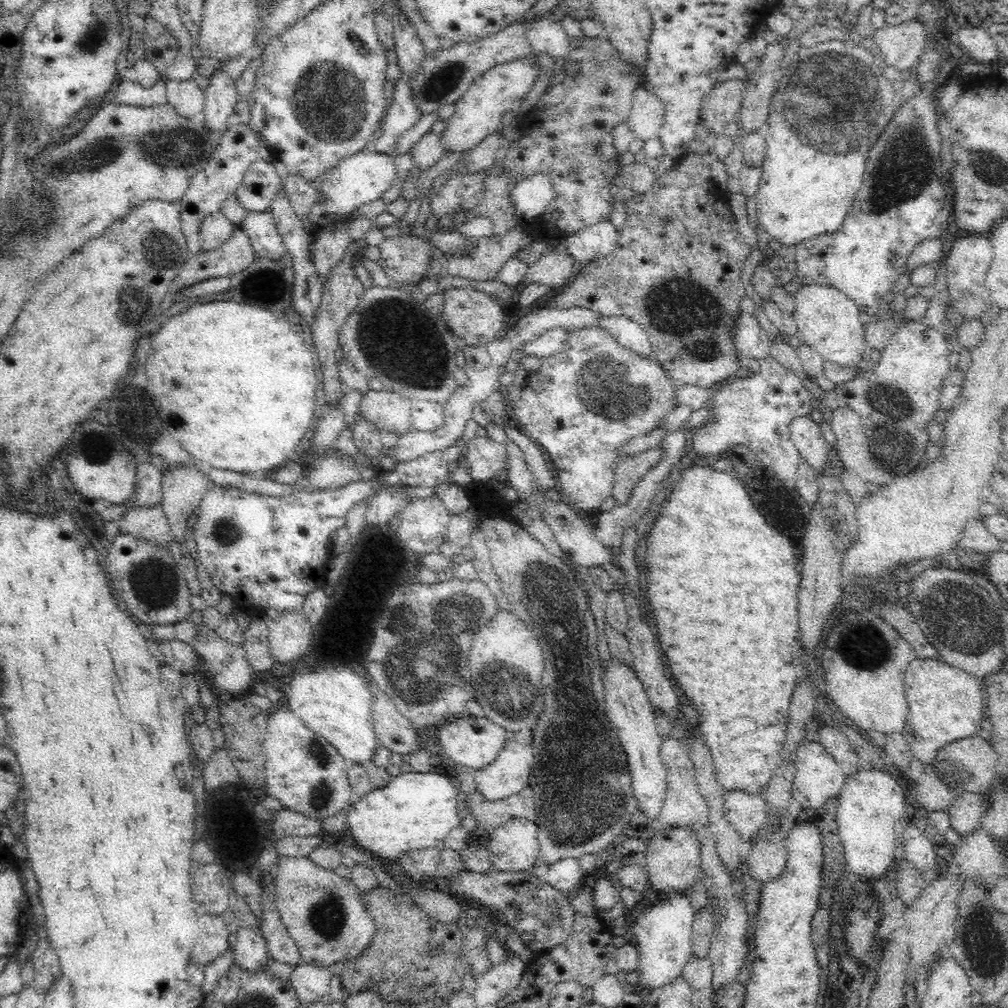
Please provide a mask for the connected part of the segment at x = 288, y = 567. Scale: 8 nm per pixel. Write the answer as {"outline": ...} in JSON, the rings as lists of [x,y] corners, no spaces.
{"outline":[[[462,436],[444,451],[429,452],[425,456],[416,458],[406,463],[396,463],[394,470],[389,472],[379,471],[370,481],[359,481],[348,484],[345,488],[332,491],[312,491],[303,489],[295,491],[284,497],[261,496],[247,492],[240,488],[219,488],[213,486],[206,492],[198,511],[197,521],[191,531],[199,552],[201,562],[214,581],[214,585],[231,598],[236,598],[236,604],[254,606],[261,610],[275,608],[278,611],[298,610],[303,608],[306,596],[326,582],[328,572],[328,542],[338,528],[346,524],[346,516],[353,505],[360,501],[367,501],[379,487],[385,488],[394,485],[407,487],[433,487],[438,484],[448,483],[448,463],[457,461],[464,452],[466,443]]]}

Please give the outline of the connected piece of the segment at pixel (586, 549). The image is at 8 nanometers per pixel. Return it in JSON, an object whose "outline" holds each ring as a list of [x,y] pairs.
{"outline":[[[545,497],[544,501],[546,508],[540,518],[552,529],[556,542],[574,565],[602,567],[602,564],[612,562],[612,551],[594,536],[594,528],[588,520],[564,500],[554,502]]]}

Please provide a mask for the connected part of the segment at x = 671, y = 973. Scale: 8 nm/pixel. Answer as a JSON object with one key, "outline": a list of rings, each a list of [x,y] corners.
{"outline":[[[674,892],[634,916],[629,929],[636,938],[640,960],[637,968],[639,988],[654,992],[682,977],[682,970],[693,955],[691,937],[695,913],[690,898],[683,892]]]}

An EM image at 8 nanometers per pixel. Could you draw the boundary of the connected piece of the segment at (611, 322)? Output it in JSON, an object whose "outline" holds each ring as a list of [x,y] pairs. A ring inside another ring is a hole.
{"outline":[[[623,316],[603,317],[595,326],[606,329],[622,347],[626,347],[644,358],[654,356],[646,331],[634,320]]]}

